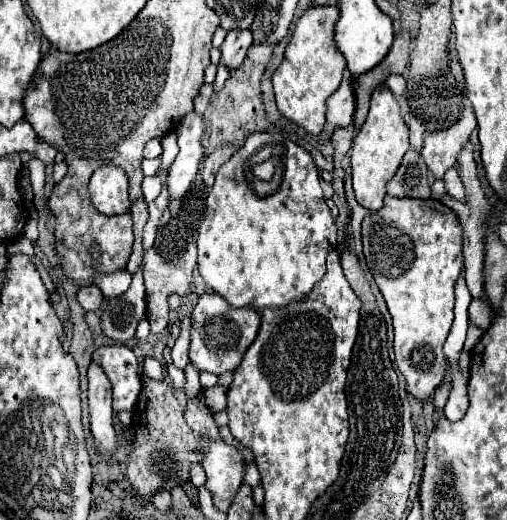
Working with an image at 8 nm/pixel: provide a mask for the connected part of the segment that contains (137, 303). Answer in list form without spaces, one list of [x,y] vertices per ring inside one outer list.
[[[143,262],[133,274],[133,282],[127,292],[111,298],[101,308],[101,330],[107,338],[123,344],[135,336],[139,320],[145,318],[145,286],[143,286]]]

